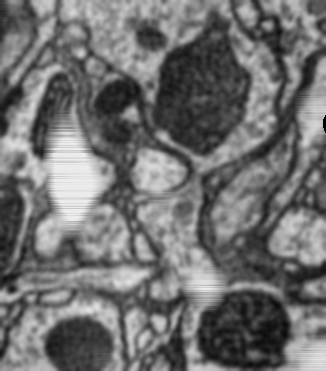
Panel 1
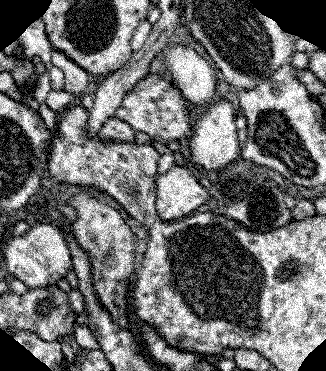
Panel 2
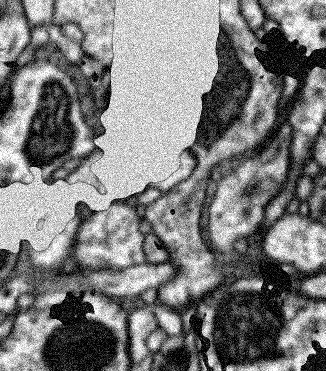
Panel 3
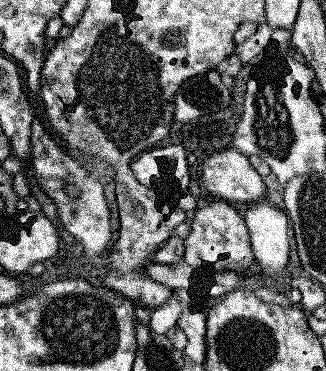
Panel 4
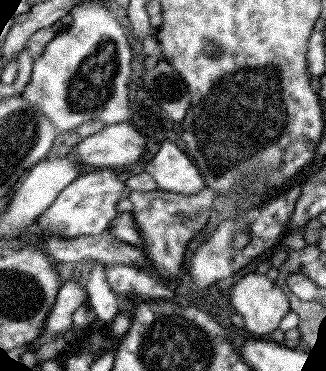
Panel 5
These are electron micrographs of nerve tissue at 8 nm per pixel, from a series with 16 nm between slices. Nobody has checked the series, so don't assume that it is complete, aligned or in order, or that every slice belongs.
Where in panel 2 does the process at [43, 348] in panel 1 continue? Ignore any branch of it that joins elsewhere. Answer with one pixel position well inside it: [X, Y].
[89, 8]

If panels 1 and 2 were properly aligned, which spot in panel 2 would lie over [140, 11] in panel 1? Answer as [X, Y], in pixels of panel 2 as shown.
[313, 278]

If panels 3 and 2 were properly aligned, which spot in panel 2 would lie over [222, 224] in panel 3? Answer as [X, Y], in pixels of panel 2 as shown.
[95, 211]

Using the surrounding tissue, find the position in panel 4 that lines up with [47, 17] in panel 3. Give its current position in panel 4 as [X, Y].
[274, 18]

